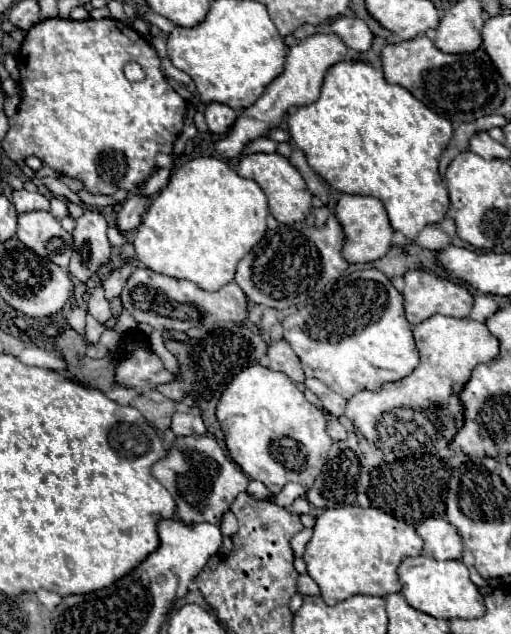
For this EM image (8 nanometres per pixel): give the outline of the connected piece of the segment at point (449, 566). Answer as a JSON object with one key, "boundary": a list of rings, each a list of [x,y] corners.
{"boundary":[[[429,556],[405,558],[399,566],[399,580],[401,580],[401,594],[405,600],[419,612],[425,612],[433,618],[479,618],[485,614],[483,596],[479,594],[477,586],[469,580],[469,570],[461,560],[447,560],[439,562]]]}

